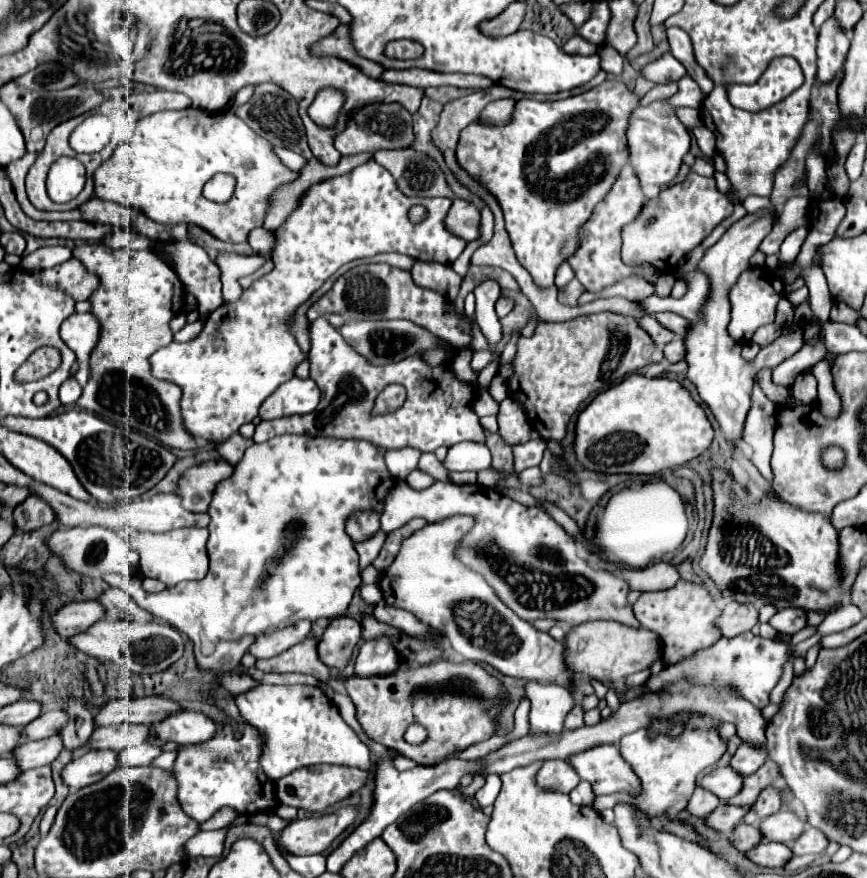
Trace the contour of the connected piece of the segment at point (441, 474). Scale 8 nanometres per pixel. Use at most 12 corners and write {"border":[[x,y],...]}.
{"border":[[423,453],[418,469],[436,481],[448,481],[448,471],[434,453]]}

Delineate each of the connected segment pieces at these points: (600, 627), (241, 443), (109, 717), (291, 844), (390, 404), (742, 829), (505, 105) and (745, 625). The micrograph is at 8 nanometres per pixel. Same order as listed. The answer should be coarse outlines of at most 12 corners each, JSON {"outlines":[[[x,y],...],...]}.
{"outlines":[[[590,621],[566,635],[566,663],[624,681],[662,657],[642,627]],[[234,433],[218,445],[220,453],[230,465],[242,459],[252,439]],[[166,697],[114,699],[100,727],[164,721],[182,705]],[[348,805],[294,819],[276,843],[294,855],[324,853],[356,821]],[[389,385],[376,399],[372,415],[400,409],[406,390]],[[736,825],[732,843],[738,851],[754,849],[764,841],[758,827]],[[498,99],[484,107],[480,119],[504,125],[514,109],[514,99]],[[730,603],[718,619],[724,637],[758,623],[756,605]]]}

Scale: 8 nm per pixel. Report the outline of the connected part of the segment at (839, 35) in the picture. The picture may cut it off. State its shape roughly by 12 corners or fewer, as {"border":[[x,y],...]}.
{"border":[[834,17],[818,35],[818,83],[844,67],[850,37]]}

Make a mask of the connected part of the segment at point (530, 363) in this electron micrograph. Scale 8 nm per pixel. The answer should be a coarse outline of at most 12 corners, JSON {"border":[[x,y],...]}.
{"border":[[638,319],[538,323],[510,397],[562,441],[596,389],[664,361]]}

